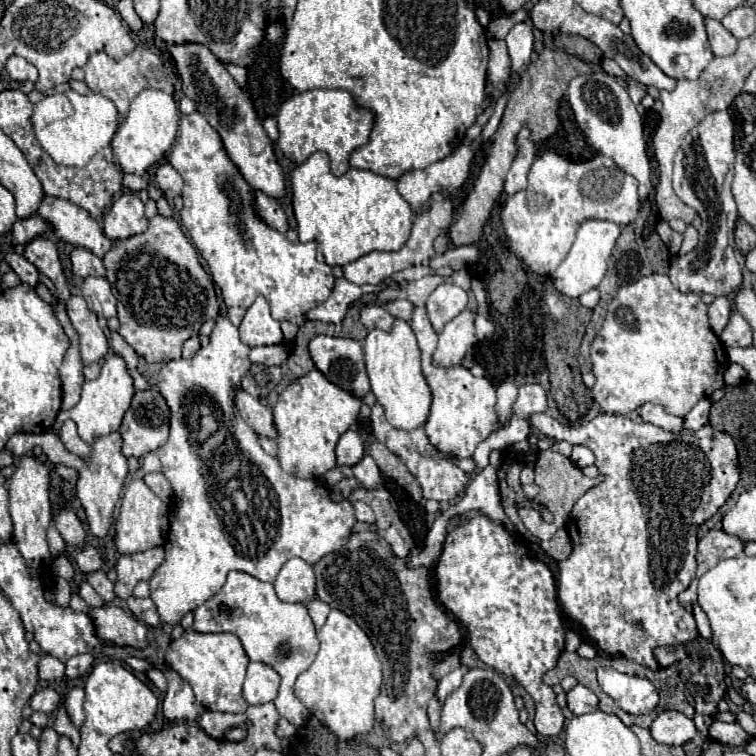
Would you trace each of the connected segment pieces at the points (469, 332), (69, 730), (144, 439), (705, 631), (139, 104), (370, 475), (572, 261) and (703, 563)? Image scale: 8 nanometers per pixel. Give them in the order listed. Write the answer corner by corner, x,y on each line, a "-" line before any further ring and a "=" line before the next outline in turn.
464,309
458,317
444,325
442,333
438,335
438,347
432,355
432,361
442,367
460,365
464,355
470,353
474,345
474,315
470,309
=
64,705
58,707
58,711
56,711
56,715
54,715
54,725
52,725
52,727
54,727
60,735
70,737
70,739
78,745
78,741
80,741
80,733
78,733
78,729
72,725
72,721
70,721
70,717
68,717
=
158,389
136,391
130,409
124,415
122,453
126,457
142,457
156,451
170,435
170,407
=
694,603
694,605
692,605
692,615
694,615
694,619
696,619
696,625
698,625
698,633
700,633
702,637
710,639
710,637
712,637
712,631
710,631
710,623
708,623
708,617
706,617
706,613
702,611
702,607
700,607
698,603
=
146,89
142,91
130,105
128,117
120,123
118,131
114,133
112,139
112,149
116,163
124,173
136,173
144,175
146,169
154,163
158,163
164,153
172,147
178,131
178,121
180,121
180,111
176,107
176,101
172,95
156,89
=
368,453
352,469
354,469
354,477
360,481
364,489
376,489
382,483
382,473
378,471
378,465
=
600,219
584,221
576,233
576,241
574,241
570,253
566,255
566,259
560,263
560,267
552,275
556,289
568,297
580,297
582,293
598,287
606,273
606,261
608,261
620,233
622,233
622,227
612,221
600,221
=
710,529
700,541
698,541
698,571
696,577
704,575
710,567
714,567
720,559
726,557
738,557
744,551
744,543
740,537
726,533
724,529

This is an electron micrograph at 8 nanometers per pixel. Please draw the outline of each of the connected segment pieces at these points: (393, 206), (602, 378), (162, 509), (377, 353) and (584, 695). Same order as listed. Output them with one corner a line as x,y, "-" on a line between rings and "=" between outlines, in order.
316,151
304,163
296,165
296,169
290,173
290,185
292,185
292,207
298,223
300,243
316,241
318,251
324,257
324,263
328,263
330,267
334,265
342,267
346,263
352,263
370,251
398,251
410,235
412,211
410,205
398,195
396,181
392,179
354,167
348,169
344,175
336,177
330,173
328,155
324,151
=
658,273
642,277
618,289
616,297
608,305
600,337
592,343
590,359
592,373
596,375
596,385
592,387
594,401
600,403
606,413
622,415
648,401
662,403
672,415
686,415
700,399
710,397
724,385
722,375
728,367
724,345
714,335
708,323
708,305
700,299
700,295
680,293
670,283
668,275
=
134,479
124,491
120,515
118,515
118,521
116,521
116,535
112,539
118,553
128,555
128,553
146,551
146,549
150,549
154,545
162,545
166,541
168,529
170,529
168,505
164,505
162,499
156,497
152,493
152,489
142,479
=
394,319
390,331
372,329
368,331
362,347
372,393
386,409
386,419
398,429
414,429
426,423
426,411
430,409
430,387
426,387
426,379
420,369
420,347
410,325
404,319
=
576,685
572,691
568,691
566,699
568,699
568,709
574,715
584,715
584,713
598,709
596,693
584,685

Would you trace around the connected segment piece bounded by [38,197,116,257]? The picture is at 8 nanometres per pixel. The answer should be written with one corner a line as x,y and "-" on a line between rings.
44,197
38,215
42,215
54,229
54,233
72,245
84,247
98,257
104,257
108,249
116,245
114,239
108,239
100,223
82,207
66,199

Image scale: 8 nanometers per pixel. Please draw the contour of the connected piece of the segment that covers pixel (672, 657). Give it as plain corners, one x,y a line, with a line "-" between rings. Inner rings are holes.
660,647
660,649
656,649
656,659
660,665
668,665
668,663
674,663
676,659
680,659
680,655
676,655
676,649
672,649
672,647

